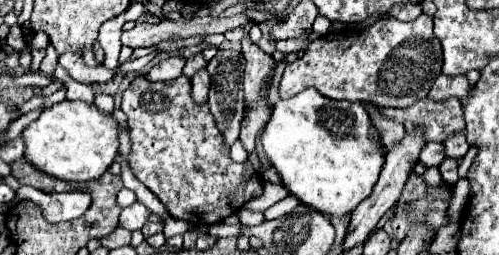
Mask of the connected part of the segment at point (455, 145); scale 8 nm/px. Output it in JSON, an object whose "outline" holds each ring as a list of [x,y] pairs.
{"outline":[[[462,133],[458,135],[452,135],[446,143],[442,143],[446,147],[446,155],[452,157],[452,159],[462,159],[466,153],[468,153],[468,143],[466,143],[466,137]]]}

